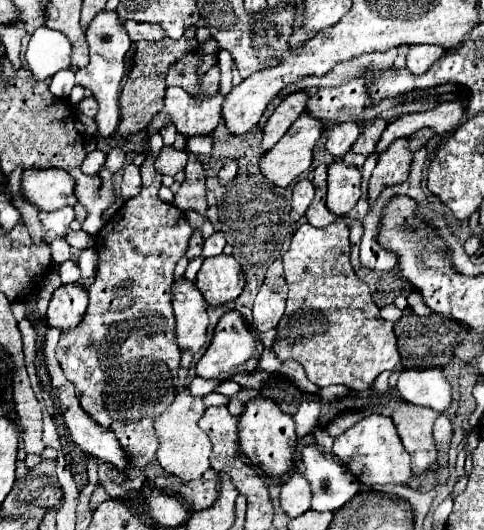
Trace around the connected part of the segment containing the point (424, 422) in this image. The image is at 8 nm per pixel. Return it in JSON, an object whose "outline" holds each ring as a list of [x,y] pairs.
{"outline":[[[380,396],[380,400],[376,398],[376,404],[362,416],[374,412],[390,416],[394,420],[404,448],[412,456],[412,472],[416,476],[436,464],[436,444],[432,438],[432,428],[438,412],[406,404],[398,396]]]}

